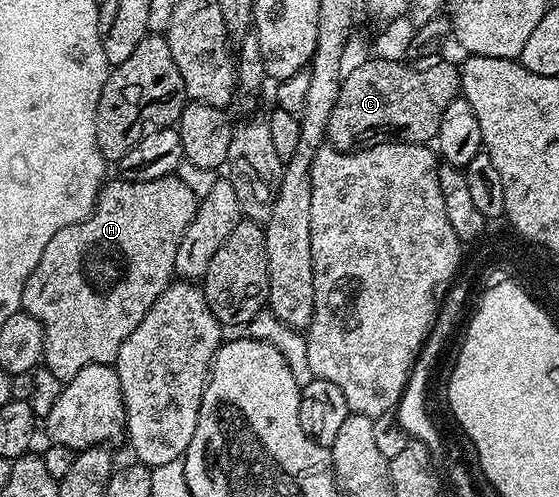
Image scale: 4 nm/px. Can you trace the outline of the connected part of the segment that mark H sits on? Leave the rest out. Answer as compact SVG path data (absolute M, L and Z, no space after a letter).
M164 175L155 181L110 178L97 195L93 212L83 221L67 225L47 241L39 265L27 277L21 306L43 325L44 366L55 377L67 381L92 363L116 364L117 354L131 329L147 317L147 309L169 287L174 278L175 249L187 233L187 225L197 212L198 197L177 178Z

